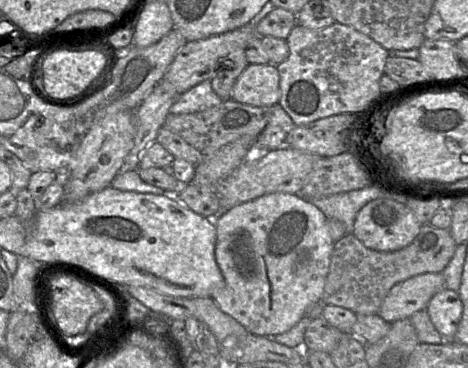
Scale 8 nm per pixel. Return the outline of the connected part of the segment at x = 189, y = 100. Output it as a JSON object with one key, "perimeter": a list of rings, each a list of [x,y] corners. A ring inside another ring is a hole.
{"perimeter":[[[205,80],[178,96],[170,114],[188,114],[220,105],[223,100],[214,92],[211,80]]]}

